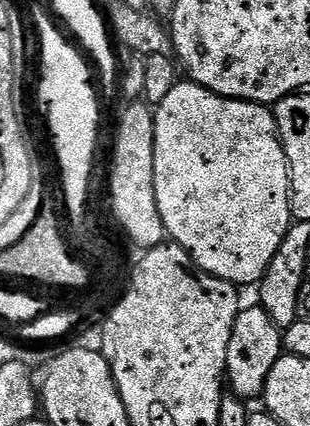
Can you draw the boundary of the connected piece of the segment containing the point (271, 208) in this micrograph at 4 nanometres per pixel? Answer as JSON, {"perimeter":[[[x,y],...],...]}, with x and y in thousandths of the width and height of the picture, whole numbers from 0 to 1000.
{"perimeter":[[[581,188],[568,202],[545,216],[545,225],[532,225],[532,235],[519,235],[497,251],[500,272],[500,326],[494,329],[494,441],[506,460],[506,498],[519,498],[519,516],[535,556],[548,566],[565,568],[584,582],[597,582],[610,592],[616,608],[635,617],[661,638],[674,638],[687,648],[700,648],[729,662],[748,662],[765,676],[784,671],[819,674],[826,667],[848,660],[855,638],[868,629],[868,620],[881,610],[881,601],[894,601],[894,582],[906,582],[906,573],[919,563],[919,554],[932,545],[932,535],[945,528],[945,505],[939,498],[939,397],[926,390],[926,359],[913,352],[913,331],[900,326],[900,293],[887,289],[884,265],[858,246],[832,239],[781,239],[761,230],[716,230],[710,221],[694,221],[684,211],[668,211],[655,202],[642,202],[613,188]]]}

